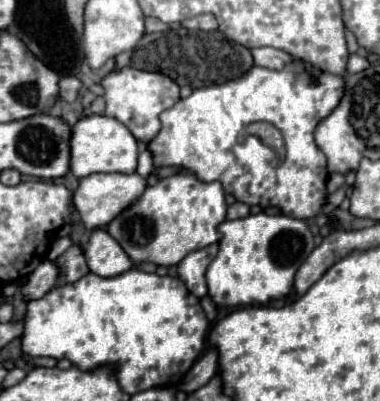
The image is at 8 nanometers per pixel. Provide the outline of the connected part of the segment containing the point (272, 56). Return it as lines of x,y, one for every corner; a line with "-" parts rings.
253,48
251,50
253,54
253,60
257,66
263,66
263,68
269,68
269,70
281,70
285,68
285,64
291,64
295,62
295,58
283,50
277,50
277,48

